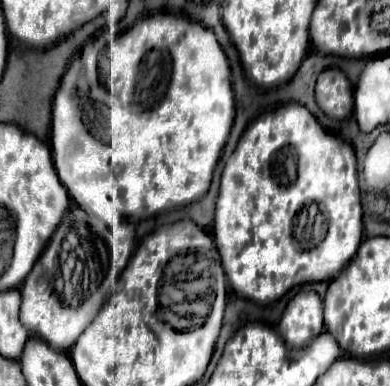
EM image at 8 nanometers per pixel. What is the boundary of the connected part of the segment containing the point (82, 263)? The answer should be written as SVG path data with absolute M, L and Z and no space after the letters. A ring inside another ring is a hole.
M71 204L67 210L67 216L61 220L61 226L53 234L45 252L41 254L41 258L37 260L37 264L33 266L33 270L29 272L29 276L21 286L23 326L33 336L43 338L55 350L71 348L79 338L79 334L97 316L105 298L111 294L111 284L117 282L117 276L129 262L129 256L133 252L133 242L135 242L133 224L121 222L121 224L115 224L111 230L103 222L97 222L95 218L87 216L81 208ZM61 240L63 240L63 246L61 246ZM57 296L69 306L65 306Z

